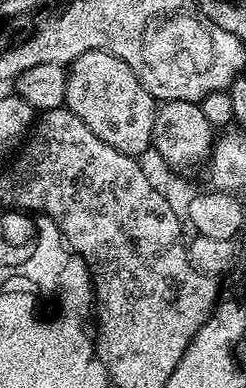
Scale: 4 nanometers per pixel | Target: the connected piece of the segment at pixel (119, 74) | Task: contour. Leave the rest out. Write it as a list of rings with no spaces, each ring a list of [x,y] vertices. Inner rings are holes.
[[[87,52],[79,56],[68,68],[64,103],[74,115],[82,118],[82,122],[86,122],[86,126],[90,126],[90,130],[94,130],[94,134],[98,134],[98,138],[102,138],[102,142],[114,146],[114,150],[122,154],[140,158],[147,148],[153,147],[158,102],[148,93],[146,86],[142,86],[134,70],[114,54]]]

